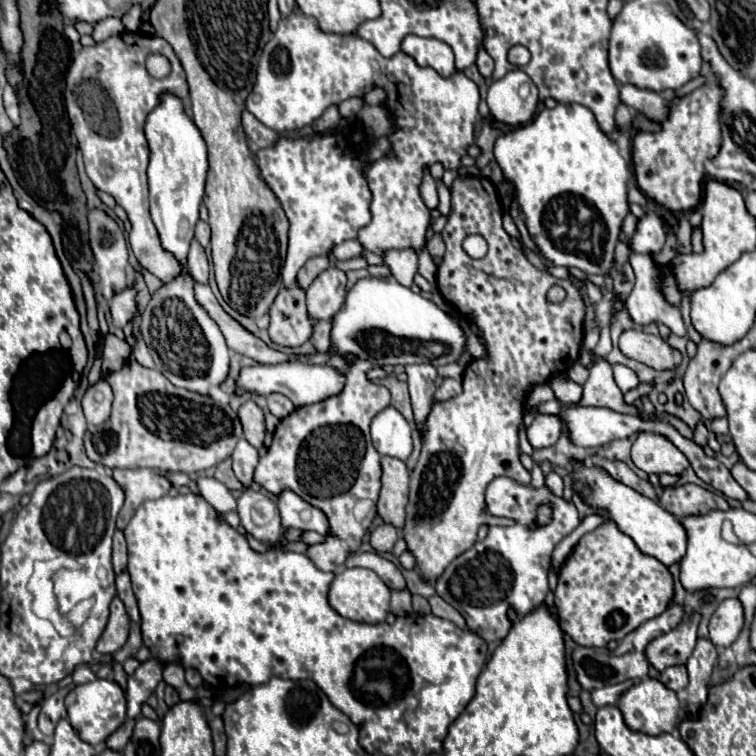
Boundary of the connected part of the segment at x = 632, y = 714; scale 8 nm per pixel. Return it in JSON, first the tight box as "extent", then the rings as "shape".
{"extent":[618,677,680,735],"shape":[[[646,677],[626,689],[618,697],[618,707],[624,715],[624,723],[632,731],[640,731],[646,735],[660,735],[660,733],[672,733],[680,721],[680,703],[674,691],[666,689],[658,679]]]}

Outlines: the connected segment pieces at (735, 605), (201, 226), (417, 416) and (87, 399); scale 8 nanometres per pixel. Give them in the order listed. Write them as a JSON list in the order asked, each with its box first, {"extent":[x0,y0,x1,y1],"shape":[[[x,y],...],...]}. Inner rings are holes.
[{"extent":[710,599,744,647],"shape":[[[724,599],[710,619],[710,641],[718,647],[730,647],[744,629],[744,607],[738,599]]]},{"extent":[196,221,210,247],"shape":[[[198,221],[198,225],[196,225],[196,241],[202,247],[208,247],[210,245],[210,227],[208,227],[208,223]]]},{"extent":[406,365,436,429],"shape":[[[408,365],[406,375],[408,375],[408,387],[412,397],[412,407],[414,407],[414,421],[420,429],[430,411],[432,395],[436,391],[436,383],[434,383],[436,369],[432,365]]]},{"extent":[82,381,112,425],"shape":[[[98,381],[86,391],[82,399],[86,421],[90,425],[104,423],[110,417],[110,405],[112,405],[112,389],[106,381]]]}]

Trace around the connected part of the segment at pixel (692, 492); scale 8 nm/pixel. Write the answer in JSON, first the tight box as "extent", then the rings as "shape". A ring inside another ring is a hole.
{"extent":[660,483,728,517],"shape":[[[686,483],[680,487],[666,487],[664,489],[664,503],[660,499],[660,505],[664,505],[664,509],[676,517],[684,517],[684,515],[706,515],[708,511],[716,511],[716,509],[724,509],[728,511],[728,503],[722,495],[716,495],[704,487]]]}

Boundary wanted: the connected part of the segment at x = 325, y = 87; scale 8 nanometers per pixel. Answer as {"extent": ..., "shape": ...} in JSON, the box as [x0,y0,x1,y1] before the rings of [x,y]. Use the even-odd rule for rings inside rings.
{"extent":[246,13,480,255],"shape":[[[292,13],[288,19],[280,21],[278,31],[272,35],[272,39],[266,43],[262,51],[256,69],[256,85],[246,99],[246,109],[266,127],[274,131],[286,131],[312,125],[314,119],[318,119],[330,105],[340,105],[350,97],[358,97],[364,101],[368,91],[372,91],[374,87],[384,89],[384,105],[390,109],[394,117],[394,131],[388,135],[392,153],[386,153],[384,157],[376,159],[368,169],[368,187],[372,191],[372,221],[358,231],[358,241],[364,245],[364,249],[376,255],[384,255],[390,249],[408,247],[416,253],[422,253],[426,247],[426,231],[432,227],[430,209],[420,197],[420,183],[424,171],[434,163],[442,163],[444,169],[458,169],[462,157],[466,155],[466,149],[476,143],[474,125],[480,117],[480,91],[472,79],[468,79],[462,71],[450,77],[440,77],[432,67],[420,67],[410,55],[404,55],[402,51],[386,59],[384,55],[380,55],[380,51],[376,51],[376,47],[372,47],[372,43],[360,37],[322,33],[312,17]]]}

